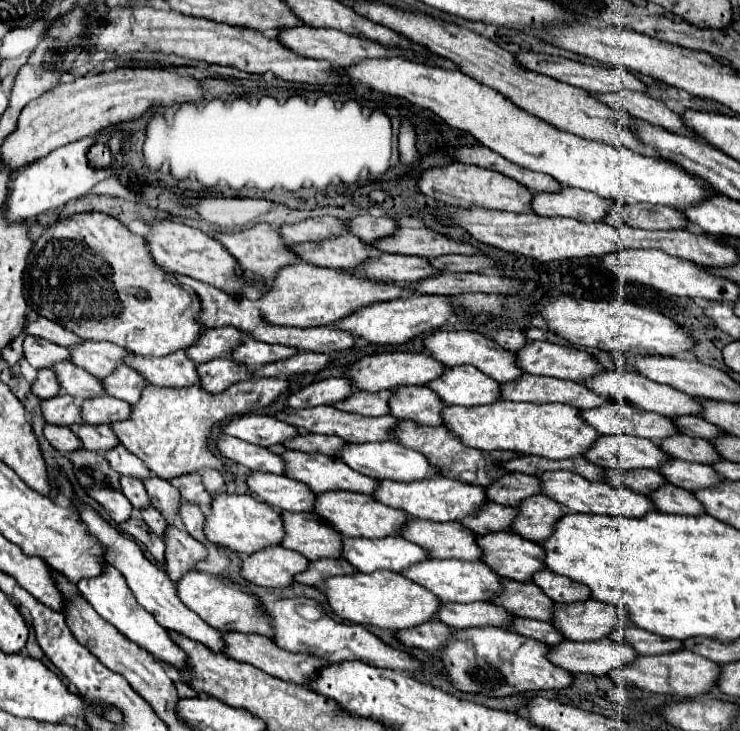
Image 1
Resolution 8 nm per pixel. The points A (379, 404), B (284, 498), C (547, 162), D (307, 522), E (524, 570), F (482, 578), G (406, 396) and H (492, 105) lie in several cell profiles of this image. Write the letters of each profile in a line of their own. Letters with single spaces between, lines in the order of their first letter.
A
B
C H
D
E
F
G

